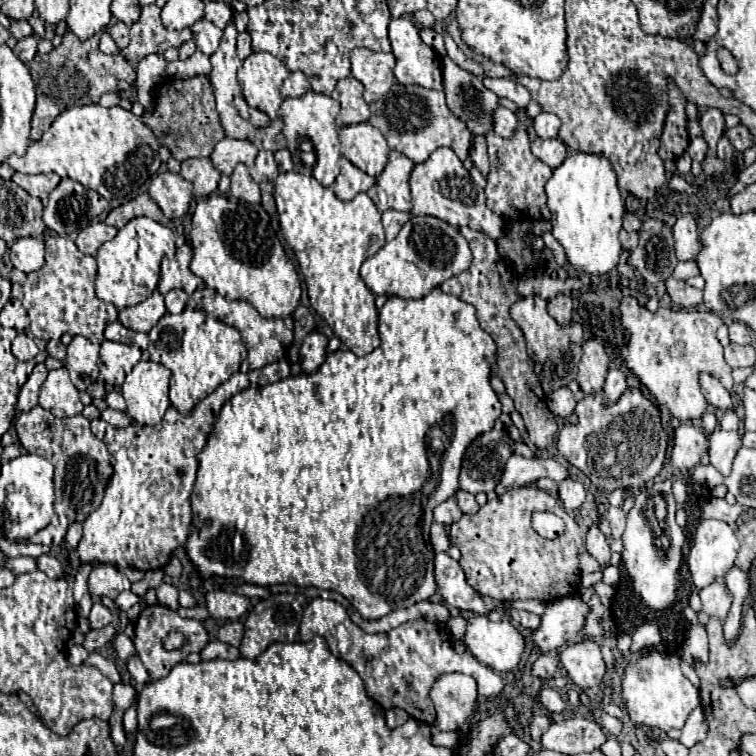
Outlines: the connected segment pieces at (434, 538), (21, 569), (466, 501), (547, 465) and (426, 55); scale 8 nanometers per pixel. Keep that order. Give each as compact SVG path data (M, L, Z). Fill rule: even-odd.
M441 523L431 525L431 545L435 551L447 551L449 549L449 537L447 529Z
M17 557L17 559L7 559L7 563L3 567L9 567L15 571L15 575L19 573L29 573L37 569L37 561L33 557Z
M457 491L455 499L457 499L459 509L461 509L463 513L477 513L477 511L479 511L479 505L477 505L477 501L475 501L475 497L473 497L471 493L467 493L467 491Z
M511 455L507 465L505 465L501 483L507 489L525 487L525 485L531 485L533 481L537 481L539 477L549 477L549 479L559 483L559 481L567 479L567 467L557 463L551 457L547 457L547 459L541 459L541 457L527 459L523 455Z
M405 17L391 19L389 41L397 59L395 77L401 85L421 85L425 89L443 89L443 77L437 53L421 41L419 27Z

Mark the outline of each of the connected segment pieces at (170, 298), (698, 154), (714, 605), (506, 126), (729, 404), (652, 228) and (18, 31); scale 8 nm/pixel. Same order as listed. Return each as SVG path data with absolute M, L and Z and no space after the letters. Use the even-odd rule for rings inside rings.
M173 289L173 291L165 293L167 313L181 313L187 307L187 299L189 299L189 295L183 289Z
M695 137L695 139L691 139L691 145L689 145L687 151L689 151L691 159L695 159L695 161L703 161L705 155L707 155L707 143L705 143L705 139L703 139L703 137Z
M711 583L699 591L699 599L703 603L703 611L709 617L717 617L721 621L727 619L731 607L731 595L723 583Z
M505 107L495 109L493 113L493 131L501 137L511 137L513 131L517 129L517 115Z
M701 373L701 375L699 375L699 383L701 383L701 391L703 391L705 399L707 399L713 407L717 407L717 409L721 409L721 411L733 409L733 401L731 401L729 391L727 391L715 377L711 377L709 373Z
M645 219L639 229L639 245L631 251L629 263L653 285L667 281L677 265L671 229L659 219Z
M13 21L11 27L9 27L9 31L11 31L11 35L13 35L17 41L23 39L23 37L29 37L29 35L33 33L33 29L31 29L31 25L29 25L27 21Z

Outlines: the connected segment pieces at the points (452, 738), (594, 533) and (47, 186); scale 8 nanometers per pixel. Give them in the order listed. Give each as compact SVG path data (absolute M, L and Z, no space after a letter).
M449 731L449 733L435 733L433 735L433 743L439 747L455 747L457 745L457 733Z
M591 525L587 531L587 551L601 563L601 567L605 567L609 563L611 549L609 549L599 525Z
M15 173L13 181L23 187L29 195L39 197L41 201L47 199L49 191L55 189L55 185L59 183L59 175L51 173L51 175L23 175L23 173Z

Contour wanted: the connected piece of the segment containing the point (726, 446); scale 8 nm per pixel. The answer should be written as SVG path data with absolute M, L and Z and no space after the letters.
M715 429L709 437L709 457L711 457L711 465L721 465L721 473L727 477L733 457L737 453L737 449L741 447L741 435L737 431L723 431L723 429Z

